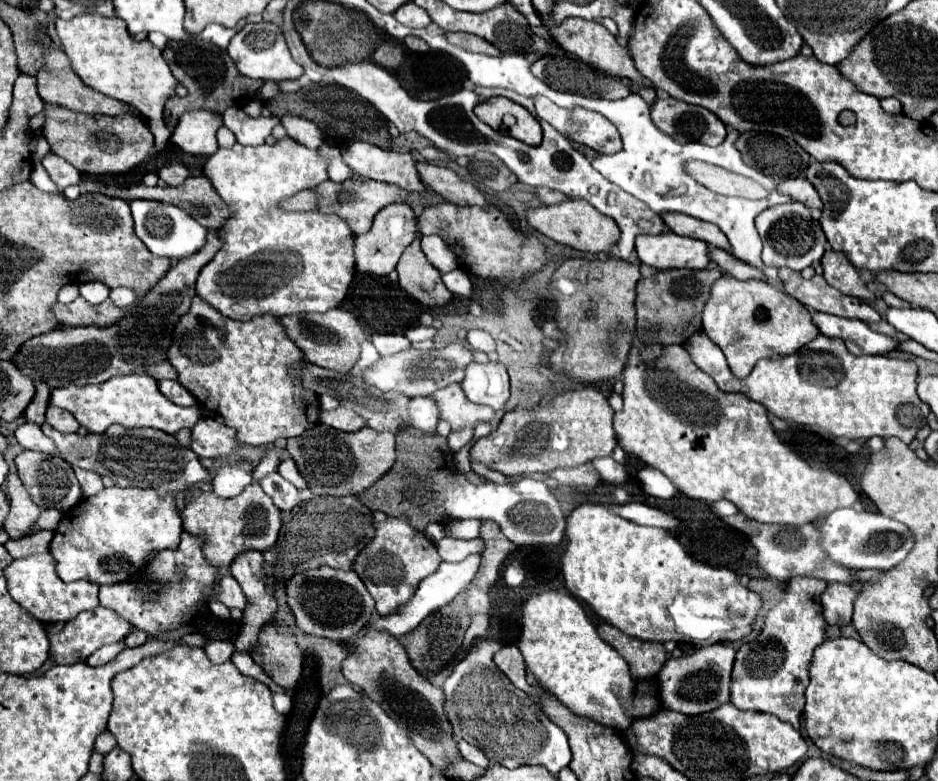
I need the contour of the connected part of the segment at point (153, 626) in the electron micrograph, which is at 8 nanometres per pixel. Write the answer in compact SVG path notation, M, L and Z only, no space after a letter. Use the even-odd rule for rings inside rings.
M188 532L182 534L180 546L176 550L164 550L156 556L152 556L152 562L148 564L148 568L142 572L142 582L146 584L132 584L132 582L124 582L118 586L102 586L100 588L100 604L118 612L122 618L126 618L128 622L132 622L134 628L148 632L150 636L158 634L158 632L166 632L166 630L174 630L180 624L188 622L192 618L192 614L204 604L204 598L212 592L210 586L214 582L216 576L216 568L212 568L204 556L202 556L202 542L196 536L190 536Z

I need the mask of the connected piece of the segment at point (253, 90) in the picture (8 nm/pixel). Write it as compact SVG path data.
M190 38L186 42L168 42L168 46L164 48L164 58L170 64L170 70L174 74L174 78L184 84L188 88L188 96L186 98L170 98L166 102L164 108L164 124L168 126L168 130L174 132L180 116L184 112L190 110L210 110L210 112L218 112L224 114L226 108L232 106L246 106L248 102L252 102L254 98L258 98L262 80L252 80L242 76L232 58L228 56L226 50L220 50L218 46L200 42L196 38Z

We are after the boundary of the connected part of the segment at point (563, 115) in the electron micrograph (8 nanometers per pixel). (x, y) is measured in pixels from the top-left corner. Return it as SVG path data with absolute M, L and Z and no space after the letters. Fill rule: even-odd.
M536 96L534 104L538 118L556 126L566 138L584 144L598 154L616 154L622 150L622 138L616 126L602 114L584 108L564 110L546 96Z

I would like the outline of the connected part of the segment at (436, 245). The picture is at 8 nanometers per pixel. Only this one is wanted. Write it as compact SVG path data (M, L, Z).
M436 234L422 236L422 250L432 266L436 266L440 272L450 272L458 268L458 258L452 252L452 248Z

